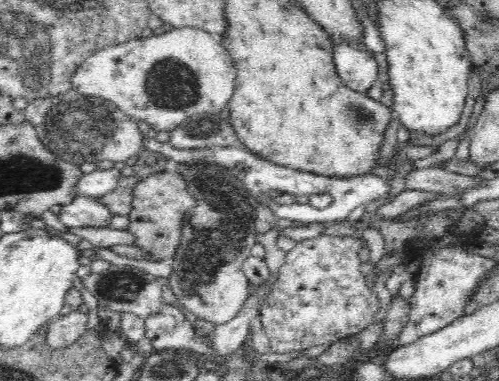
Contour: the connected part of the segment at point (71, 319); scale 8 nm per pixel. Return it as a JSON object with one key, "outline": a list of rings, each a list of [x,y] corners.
{"outline":[[[72,311],[68,315],[57,317],[49,325],[46,335],[46,344],[49,347],[69,347],[83,334],[87,333],[88,315],[81,311]]]}

